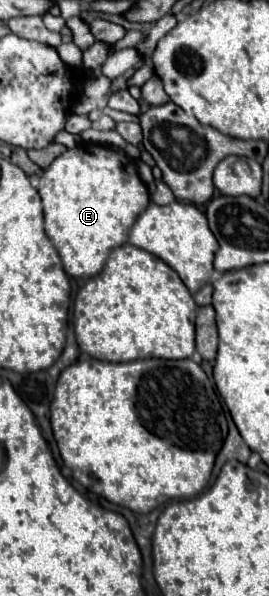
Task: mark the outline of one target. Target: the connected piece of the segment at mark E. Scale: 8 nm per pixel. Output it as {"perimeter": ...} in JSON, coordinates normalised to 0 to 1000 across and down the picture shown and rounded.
{"perimeter":[[[349,240],[283,243],[208,263],[149,294],[141,324],[164,347],[171,394],[216,418],[260,465],[364,461],[409,421],[476,404],[476,384],[558,341],[506,277],[454,253]]]}

